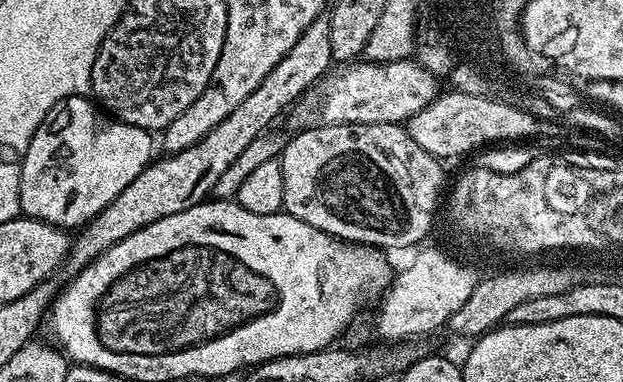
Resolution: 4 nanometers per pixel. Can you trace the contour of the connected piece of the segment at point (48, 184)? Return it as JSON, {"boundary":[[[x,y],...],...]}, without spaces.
{"boundary":[[[76,94],[59,100],[59,104],[55,104],[55,108],[47,112],[47,116],[31,136],[31,144],[21,162],[21,214],[26,218],[49,222],[58,228],[84,227],[149,165],[154,157],[153,138],[150,131],[132,127],[131,124],[110,116],[104,109],[94,105],[88,97]]]}

